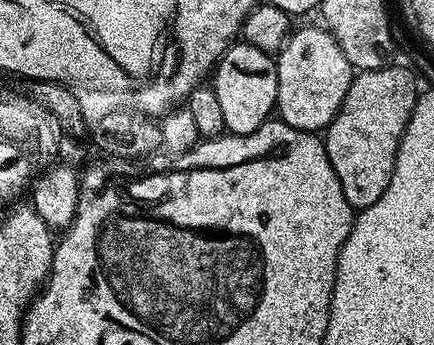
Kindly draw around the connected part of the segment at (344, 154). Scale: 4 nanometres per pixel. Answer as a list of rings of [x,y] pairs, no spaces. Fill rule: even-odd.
[[[395,63],[383,69],[359,70],[352,78],[350,91],[346,91],[346,99],[342,99],[338,115],[334,115],[328,128],[323,130],[322,140],[330,167],[334,167],[334,175],[338,175],[338,183],[342,183],[342,195],[346,195],[346,203],[350,203],[353,210],[378,203],[382,191],[390,187],[396,152],[418,96],[410,73]]]

